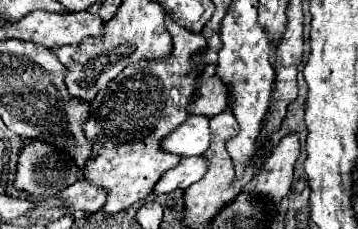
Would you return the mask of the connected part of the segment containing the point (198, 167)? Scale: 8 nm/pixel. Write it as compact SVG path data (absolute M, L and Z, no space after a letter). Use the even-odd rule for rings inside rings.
M185 157L177 167L169 169L155 185L155 193L169 193L175 189L187 189L205 175L205 157Z

